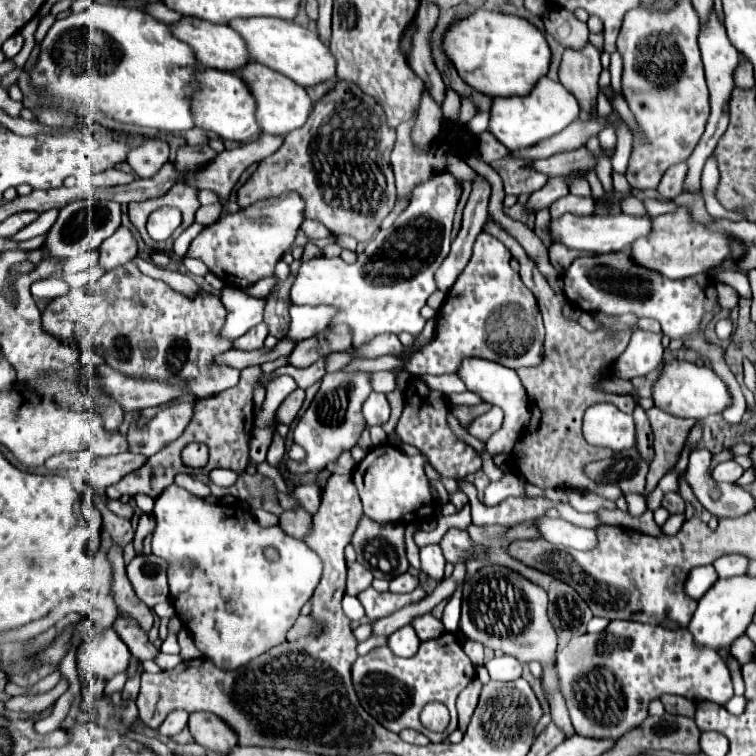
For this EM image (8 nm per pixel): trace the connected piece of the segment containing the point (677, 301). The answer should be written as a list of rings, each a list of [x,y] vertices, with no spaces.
[[[611,252],[611,254],[595,254],[595,256],[579,256],[571,262],[571,266],[563,274],[565,282],[565,296],[571,304],[579,306],[585,312],[601,312],[605,316],[621,316],[621,314],[635,314],[635,316],[647,316],[655,318],[663,334],[671,340],[683,340],[685,348],[691,348],[703,356],[709,358],[711,368],[725,380],[729,390],[733,392],[733,404],[725,410],[723,418],[729,424],[739,424],[741,416],[747,408],[745,398],[741,394],[741,388],[733,376],[733,372],[727,368],[723,354],[725,350],[713,342],[707,340],[707,336],[701,332],[701,320],[707,312],[719,314],[721,304],[717,298],[717,290],[713,280],[707,274],[689,276],[683,280],[669,280],[663,278],[663,274],[655,270],[647,270],[645,266],[639,266],[629,252]]]

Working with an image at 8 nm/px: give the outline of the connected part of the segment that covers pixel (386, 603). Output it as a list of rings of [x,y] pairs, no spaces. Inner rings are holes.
[[[417,586],[413,592],[409,594],[393,594],[393,592],[377,592],[375,588],[367,588],[363,590],[357,598],[365,608],[365,614],[369,616],[369,620],[379,620],[383,616],[393,614],[395,610],[401,610],[403,606],[415,604],[419,602],[423,596],[427,596],[427,592]]]

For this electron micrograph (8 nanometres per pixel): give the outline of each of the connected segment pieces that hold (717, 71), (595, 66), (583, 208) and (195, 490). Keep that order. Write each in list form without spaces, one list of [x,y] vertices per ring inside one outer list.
[[[713,12],[707,26],[701,28],[701,34],[699,34],[699,48],[701,48],[701,58],[703,58],[703,66],[705,66],[705,78],[707,78],[707,86],[709,86],[709,94],[711,94],[711,116],[709,116],[709,122],[705,126],[705,132],[697,144],[697,148],[693,150],[691,158],[687,158],[687,164],[689,164],[689,172],[687,172],[687,178],[685,178],[685,190],[691,190],[695,194],[701,192],[701,170],[703,170],[703,164],[705,160],[713,154],[715,146],[717,146],[717,140],[723,136],[723,132],[727,130],[727,124],[729,124],[729,114],[727,114],[727,102],[729,102],[729,96],[731,96],[731,90],[735,88],[733,86],[733,70],[735,66],[739,64],[739,52],[731,46],[731,42],[727,40],[727,34],[725,34],[725,28],[723,24],[717,20],[717,14]]]
[[[587,42],[579,50],[567,48],[559,68],[559,82],[579,100],[579,106],[591,110],[597,100],[597,80],[601,74],[599,48]]]
[[[567,194],[549,208],[549,214],[551,214],[551,220],[559,220],[567,212],[575,216],[589,216],[593,214],[593,208],[595,208],[593,198],[579,198],[579,196]]]
[[[179,474],[179,476],[175,478],[175,484],[181,486],[181,488],[185,488],[185,490],[189,490],[189,492],[195,494],[195,496],[201,496],[201,498],[207,498],[207,496],[211,494],[207,484],[199,482],[197,478],[193,478],[193,476],[189,476],[189,474]]]

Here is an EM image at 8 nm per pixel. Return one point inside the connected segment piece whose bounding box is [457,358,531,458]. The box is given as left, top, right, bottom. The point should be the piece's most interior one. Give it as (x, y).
(498, 385)

